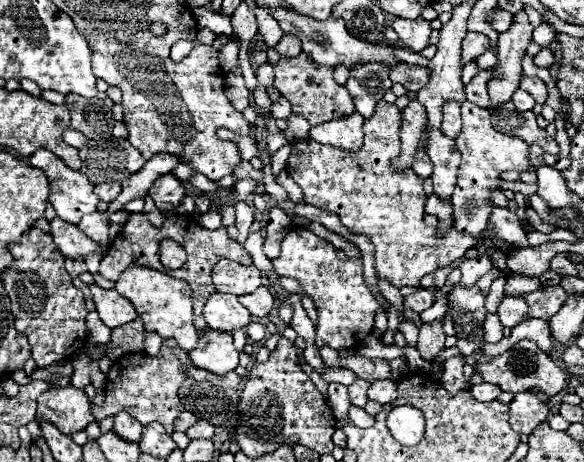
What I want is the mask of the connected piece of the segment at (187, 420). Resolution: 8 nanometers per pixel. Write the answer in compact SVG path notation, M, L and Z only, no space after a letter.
M182 411L182 413L178 415L176 423L174 423L174 429L176 429L176 431L186 431L186 429L192 427L196 421L198 421L198 419L196 419L196 415L192 415L192 411Z

